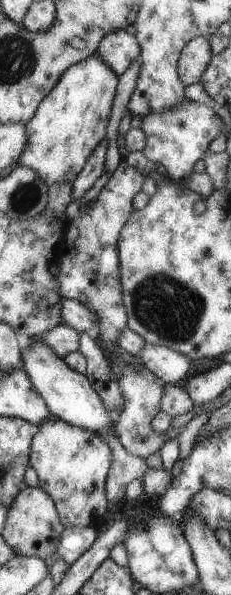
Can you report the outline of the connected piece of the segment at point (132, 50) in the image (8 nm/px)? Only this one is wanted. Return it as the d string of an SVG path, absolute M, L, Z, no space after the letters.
M125 29L104 35L95 51L95 55L100 55L100 59L116 73L116 76L127 71L132 61L139 58L139 53L139 41L135 36L128 35Z

